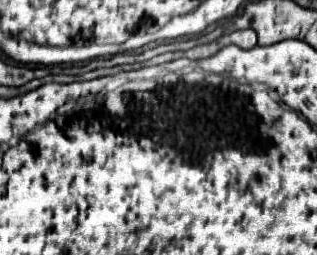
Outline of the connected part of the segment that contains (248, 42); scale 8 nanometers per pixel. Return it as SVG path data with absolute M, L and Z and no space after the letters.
M249 28L247 30L237 30L237 32L229 34L229 44L235 44L239 48L249 50L249 48L253 48L257 44L257 34L253 30L249 30Z

